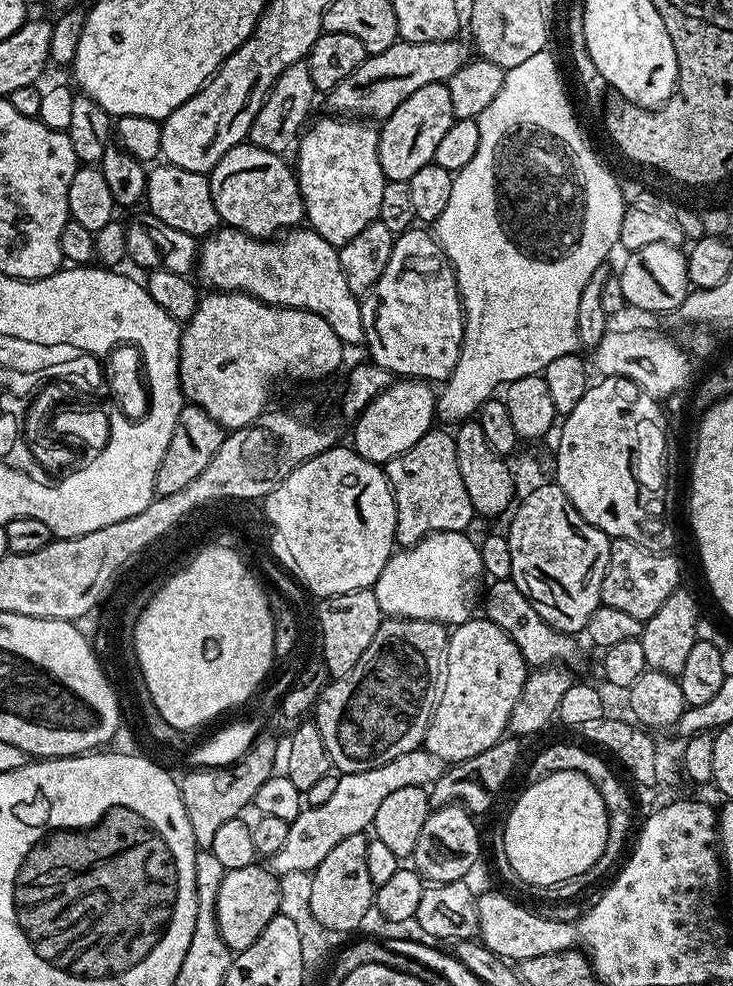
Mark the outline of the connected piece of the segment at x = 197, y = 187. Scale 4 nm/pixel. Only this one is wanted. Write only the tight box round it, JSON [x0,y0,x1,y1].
[144,162,222,238]

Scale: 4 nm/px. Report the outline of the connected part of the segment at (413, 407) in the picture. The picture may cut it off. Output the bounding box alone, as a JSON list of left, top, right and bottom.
[351,378,438,466]

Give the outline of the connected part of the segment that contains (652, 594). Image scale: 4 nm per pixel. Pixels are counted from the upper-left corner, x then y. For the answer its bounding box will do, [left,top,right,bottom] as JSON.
[601,540,681,620]

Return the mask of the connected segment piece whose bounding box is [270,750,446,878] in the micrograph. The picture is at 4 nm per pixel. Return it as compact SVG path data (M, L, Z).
M417 750L410 754L398 754L394 762L386 762L382 766L374 766L374 770L349 772L341 775L334 786L334 795L322 802L322 806L305 807L288 826L286 842L282 850L278 850L270 858L271 871L277 877L292 876L295 872L311 874L316 867L342 842L342 838L350 838L350 834L358 834L372 828L372 819L378 814L378 806L394 790L402 790L402 786L430 786L438 778L442 778L446 765L444 760L434 754Z

